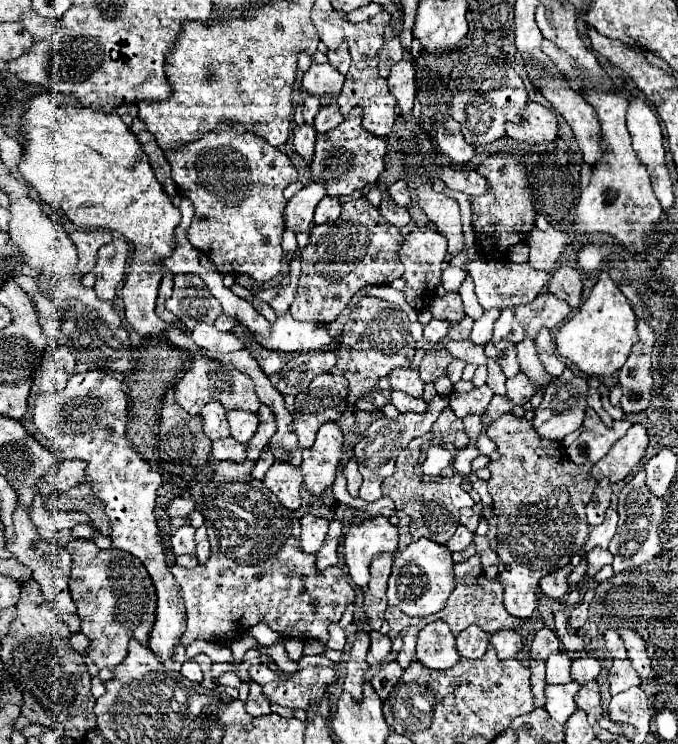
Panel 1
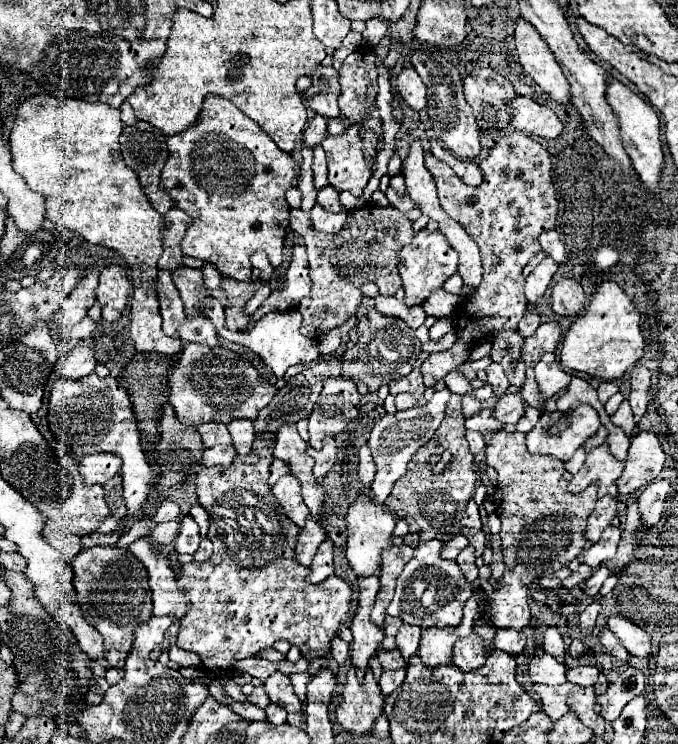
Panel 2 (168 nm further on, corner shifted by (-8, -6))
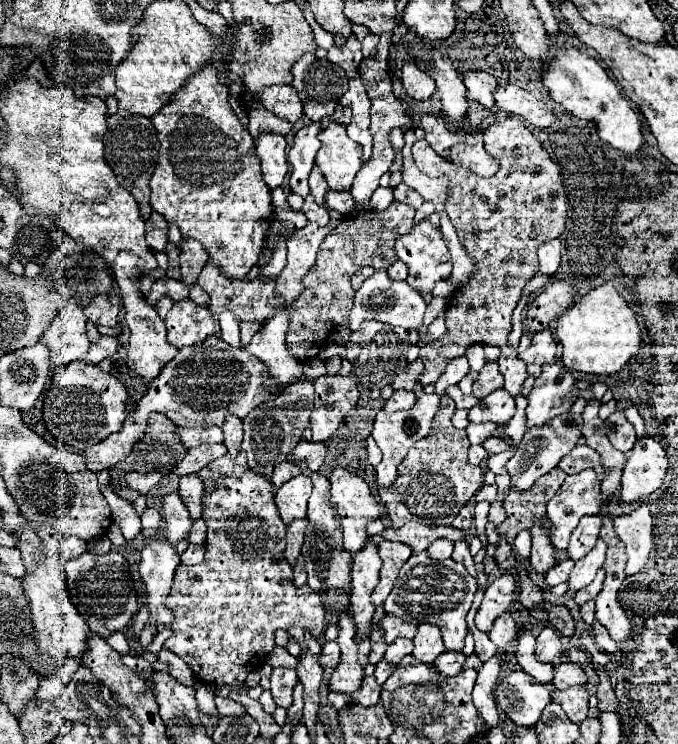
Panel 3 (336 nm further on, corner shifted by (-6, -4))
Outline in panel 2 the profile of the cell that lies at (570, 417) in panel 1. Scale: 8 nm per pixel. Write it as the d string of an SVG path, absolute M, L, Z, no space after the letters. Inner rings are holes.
M579 406L573 412L553 412L553 414L543 414L537 422L537 426L527 434L527 450L531 454L547 454L553 456L561 462L569 460L575 450L597 432L597 428L601 426L597 412L591 406Z

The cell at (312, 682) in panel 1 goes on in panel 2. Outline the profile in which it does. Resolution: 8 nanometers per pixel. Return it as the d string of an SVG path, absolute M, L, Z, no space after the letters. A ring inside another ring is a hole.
M281 672L271 674L265 682L265 690L267 690L271 702L283 706L287 712L301 712L303 710L303 704L299 702L299 698L293 692L289 676L285 676Z

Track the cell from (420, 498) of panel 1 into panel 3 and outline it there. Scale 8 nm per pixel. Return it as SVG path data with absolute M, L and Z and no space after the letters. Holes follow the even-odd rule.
M441 396L441 406L433 418L433 426L427 438L419 440L397 468L397 480L389 488L379 488L381 504L385 504L393 528L415 520L419 524L451 524L459 510L477 494L483 486L483 472L479 466L467 462L469 438L467 430L459 430L451 424L451 416L457 412L453 398Z

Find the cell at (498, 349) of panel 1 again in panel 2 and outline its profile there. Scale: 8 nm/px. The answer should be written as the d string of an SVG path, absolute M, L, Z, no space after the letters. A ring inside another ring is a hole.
M531 138L525 144L495 144L489 156L481 162L485 178L477 188L463 184L447 164L435 160L429 152L425 154L425 166L433 174L443 210L479 244L485 268L483 282L477 286L475 294L463 298L455 308L455 346L445 352L429 354L421 364L425 386L435 386L455 366L465 362L469 344L481 338L491 338L493 362L501 364L507 370L509 382L521 388L525 382L525 362L521 356L523 336L517 334L517 324L527 312L527 300L523 294L525 276L521 272L529 258L539 252L539 234L555 230L555 224L561 220L561 186L559 174L553 174L551 140L541 140L539 144Z

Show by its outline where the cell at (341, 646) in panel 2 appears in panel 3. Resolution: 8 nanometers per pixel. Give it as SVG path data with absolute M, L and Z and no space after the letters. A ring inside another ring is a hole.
M333 640L333 642L325 642L323 644L323 650L321 650L321 664L325 668L335 668L341 660L341 652L339 652L339 644Z

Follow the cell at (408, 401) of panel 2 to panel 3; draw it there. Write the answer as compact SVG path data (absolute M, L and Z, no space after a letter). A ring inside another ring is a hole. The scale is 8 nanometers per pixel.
M397 390L397 392L393 392L393 396L385 402L385 410L387 410L387 412L409 410L413 404L415 404L415 394L413 394L413 392Z

